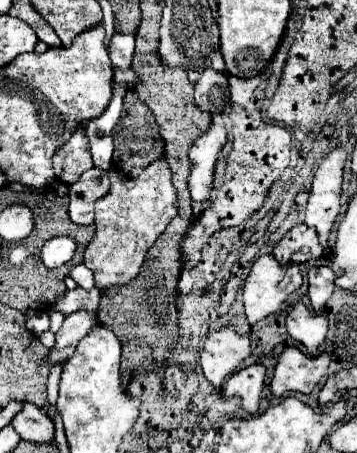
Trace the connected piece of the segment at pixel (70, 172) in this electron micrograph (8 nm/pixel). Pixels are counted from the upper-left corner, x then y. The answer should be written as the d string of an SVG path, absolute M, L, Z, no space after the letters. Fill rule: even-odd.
M82 125L74 131L74 135L58 149L54 155L54 171L56 177L68 185L76 183L84 171L94 167L88 139L84 135Z

